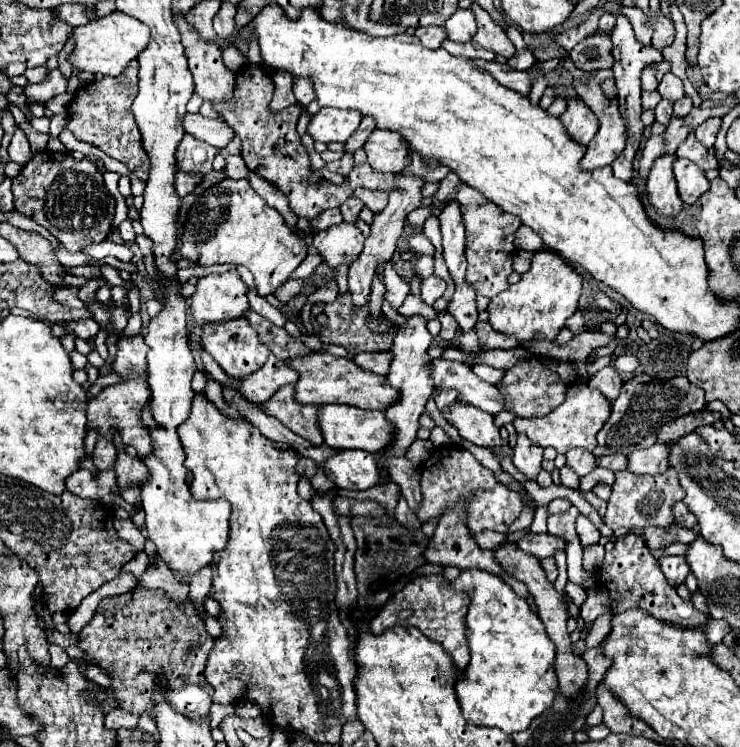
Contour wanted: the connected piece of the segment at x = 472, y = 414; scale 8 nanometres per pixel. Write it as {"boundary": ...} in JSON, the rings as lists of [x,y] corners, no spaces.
{"boundary":[[[452,402],[442,410],[442,414],[454,428],[458,428],[460,436],[466,438],[468,442],[474,442],[478,446],[488,446],[488,448],[506,446],[502,448],[502,452],[510,456],[508,444],[500,440],[500,434],[492,422],[492,416],[486,414],[484,410],[478,410],[476,406],[470,406],[466,402]]]}

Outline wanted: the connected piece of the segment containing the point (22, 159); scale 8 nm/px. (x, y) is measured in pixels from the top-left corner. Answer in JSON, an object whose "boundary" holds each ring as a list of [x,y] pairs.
{"boundary":[[[16,128],[14,136],[12,136],[12,142],[10,142],[10,146],[8,146],[8,154],[10,154],[10,160],[12,160],[12,162],[18,162],[18,164],[22,164],[22,166],[34,156],[34,154],[30,152],[28,138],[26,138],[26,134],[24,134],[20,128]]]}

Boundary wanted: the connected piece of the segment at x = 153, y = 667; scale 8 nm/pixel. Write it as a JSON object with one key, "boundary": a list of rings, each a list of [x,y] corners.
{"boundary":[[[142,586],[120,596],[104,598],[94,618],[78,634],[76,646],[108,674],[118,708],[136,716],[148,712],[154,718],[156,706],[152,698],[162,680],[164,686],[160,694],[172,710],[194,722],[208,716],[212,690],[204,680],[204,668],[214,638],[206,632],[204,620],[196,614],[190,600],[180,604],[168,600],[164,590],[148,590]]]}

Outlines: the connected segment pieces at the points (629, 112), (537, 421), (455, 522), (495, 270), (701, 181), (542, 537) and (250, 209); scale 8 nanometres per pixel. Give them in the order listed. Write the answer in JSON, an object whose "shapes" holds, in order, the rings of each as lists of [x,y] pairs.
{"shapes":[[[[624,14],[616,16],[616,28],[612,30],[610,36],[612,36],[612,44],[614,44],[614,50],[612,50],[614,66],[612,66],[612,70],[614,70],[614,80],[616,80],[616,88],[618,88],[618,102],[620,102],[622,118],[624,118],[624,124],[626,124],[626,148],[612,162],[612,170],[614,170],[616,178],[630,180],[632,178],[632,160],[634,160],[634,154],[638,150],[638,144],[640,144],[640,138],[642,138],[642,132],[644,132],[644,126],[640,122],[640,114],[642,114],[642,108],[640,108],[640,92],[642,92],[640,90],[640,74],[648,64],[662,62],[662,54],[656,52],[652,46],[640,44],[634,38],[632,24],[630,24],[628,16],[624,16]]],[[[574,386],[566,392],[562,406],[558,406],[550,414],[546,414],[542,418],[530,418],[530,420],[516,418],[512,424],[518,434],[526,434],[530,438],[530,442],[534,442],[540,448],[550,446],[558,454],[566,454],[572,448],[582,448],[582,450],[592,452],[596,448],[596,434],[600,432],[600,428],[604,426],[608,416],[610,416],[610,404],[598,390],[590,390],[588,386],[584,386],[584,388]]],[[[462,508],[450,510],[450,512],[446,512],[446,514],[442,516],[442,520],[440,520],[440,524],[436,526],[436,532],[434,532],[432,540],[430,540],[430,546],[426,548],[426,562],[430,562],[430,564],[440,564],[440,566],[456,566],[456,568],[480,568],[480,570],[488,570],[488,572],[492,572],[492,574],[502,576],[502,578],[510,584],[510,588],[516,590],[518,596],[528,598],[528,594],[530,594],[528,588],[526,588],[522,582],[518,582],[518,580],[514,580],[512,576],[508,576],[508,574],[502,572],[502,568],[498,566],[498,562],[496,562],[494,556],[492,556],[492,550],[480,550],[480,548],[476,546],[474,536],[472,536],[470,530],[466,528],[466,512],[464,512]]],[[[466,184],[458,188],[456,200],[462,206],[462,216],[466,224],[466,258],[468,258],[466,282],[474,286],[478,296],[494,298],[496,294],[500,294],[510,286],[508,276],[512,274],[512,258],[516,252],[514,234],[520,228],[520,218],[506,214],[500,206],[490,202],[482,192]]],[[[678,158],[674,162],[674,176],[678,182],[678,194],[686,204],[694,204],[708,190],[708,180],[704,172],[696,168],[690,160]]],[[[526,532],[526,536],[518,542],[518,546],[524,552],[528,552],[528,554],[540,558],[540,560],[544,560],[544,558],[554,558],[556,552],[564,552],[566,546],[568,546],[568,542],[564,538],[548,534],[548,532],[544,532],[544,534]]],[[[220,180],[214,186],[210,186],[206,192],[198,196],[198,200],[190,206],[188,218],[182,226],[180,232],[180,244],[178,250],[180,254],[194,262],[196,266],[212,266],[212,264],[236,264],[236,266],[246,266],[254,274],[256,282],[256,292],[258,296],[266,298],[268,294],[274,294],[284,282],[290,280],[290,274],[298,268],[298,264],[306,258],[306,246],[300,242],[300,238],[288,228],[284,218],[280,216],[278,210],[270,208],[250,186],[248,180]]]]}

